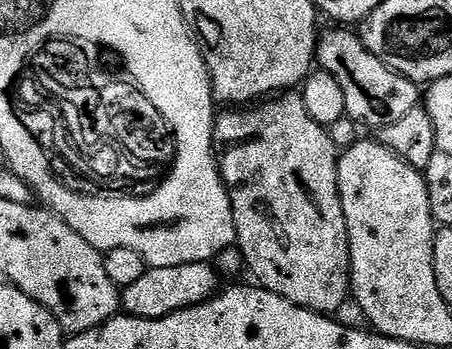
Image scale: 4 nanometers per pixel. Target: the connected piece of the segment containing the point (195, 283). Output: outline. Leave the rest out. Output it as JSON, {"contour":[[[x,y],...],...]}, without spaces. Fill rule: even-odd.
{"contour":[[[202,261],[201,263],[185,263],[181,267],[157,267],[147,268],[145,275],[137,279],[137,283],[129,283],[127,289],[121,293],[121,309],[126,316],[140,317],[141,319],[161,319],[165,315],[173,315],[182,309],[197,307],[214,297],[220,288],[219,277],[215,274],[214,264]]]}

